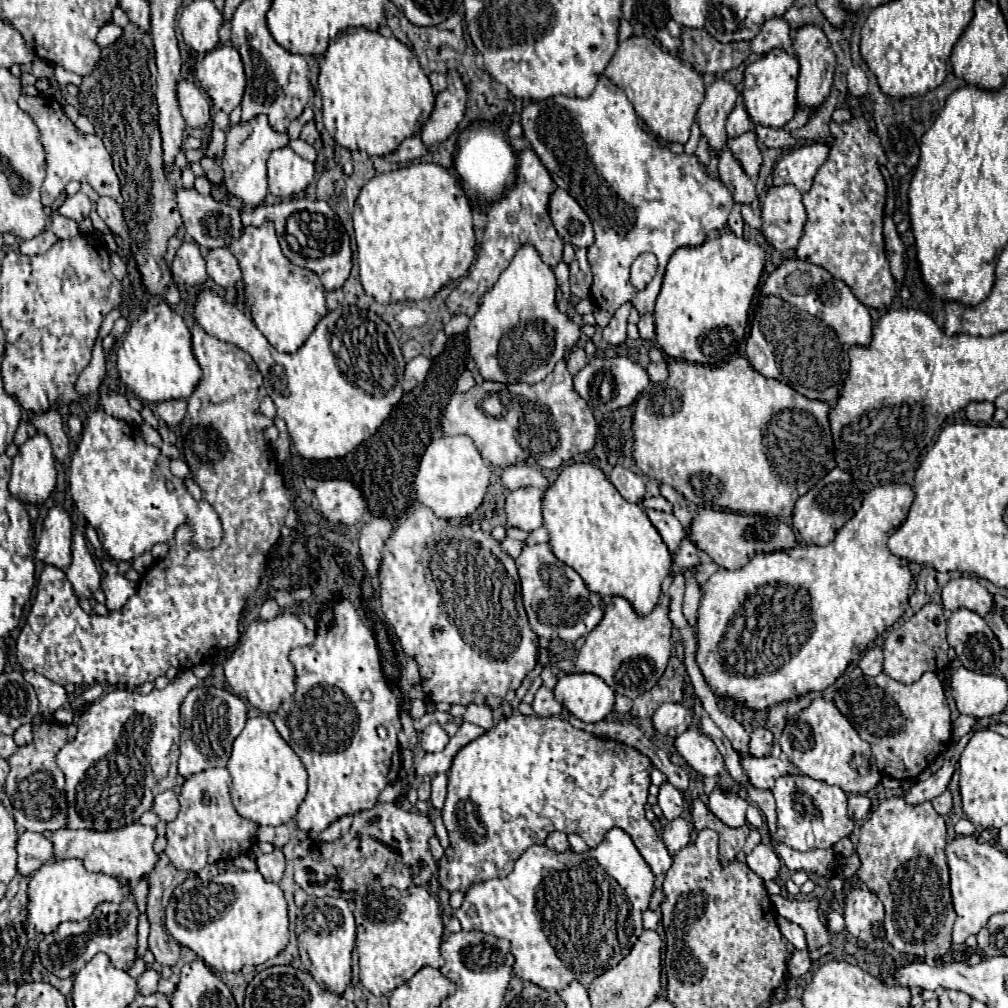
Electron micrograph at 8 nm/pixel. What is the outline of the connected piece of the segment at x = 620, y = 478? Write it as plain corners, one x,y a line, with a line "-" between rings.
616,466
610,472
610,482
616,486
616,490
628,500
628,502
642,502
646,494
646,484
642,476
634,474
632,470
626,470
622,466

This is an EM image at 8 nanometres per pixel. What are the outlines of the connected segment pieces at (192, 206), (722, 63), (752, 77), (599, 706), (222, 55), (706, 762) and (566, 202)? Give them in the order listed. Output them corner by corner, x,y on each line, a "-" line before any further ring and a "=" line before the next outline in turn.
180,188
176,192
176,202
178,202
180,214
182,214
182,220
184,220
186,234
196,244
200,244
204,250
214,250
214,248
220,248
220,246
230,246
234,240
240,238
240,234
244,230
242,220
240,220
240,210
236,210
236,208
224,204
224,202
216,202
212,196
202,196
194,188
192,190
=
682,26
680,42
680,56
684,58
684,62
692,64
692,68
700,74
722,76
724,72
740,66
750,54
748,42
722,44
700,28
=
772,50
760,60
752,62
744,70
744,88
742,98
746,112
754,124
782,128
796,112
796,78
798,78
798,60
796,56
784,50
=
560,674
554,698
578,720
598,722
614,708
612,688
596,674
=
218,46
196,66
196,78
208,92
214,108
230,114
240,106
246,78
242,58
234,46
=
688,728
676,738
676,748
682,758
702,776
722,776
726,772
724,758
716,744
694,728
=
556,188
550,200
550,216
560,238
576,248
588,248
594,242
594,230
588,214
566,192

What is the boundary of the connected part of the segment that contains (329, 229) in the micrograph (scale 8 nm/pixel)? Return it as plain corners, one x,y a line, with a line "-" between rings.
292,198
292,200
276,202
272,206
260,204
260,208
256,208
256,212
242,212
242,220
244,220
244,226
248,226
248,224
262,226
264,222
272,222
284,256
292,264
316,272
328,292
342,288
344,282
348,280
350,270
352,270
350,238
342,226
340,218
326,202
308,200
308,198

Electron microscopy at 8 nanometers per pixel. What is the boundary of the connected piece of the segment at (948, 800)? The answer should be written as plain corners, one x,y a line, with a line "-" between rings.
949,789
940,794
940,796
934,798
932,804
934,804
934,808
936,808
938,814
944,816
949,813
952,809
952,794

